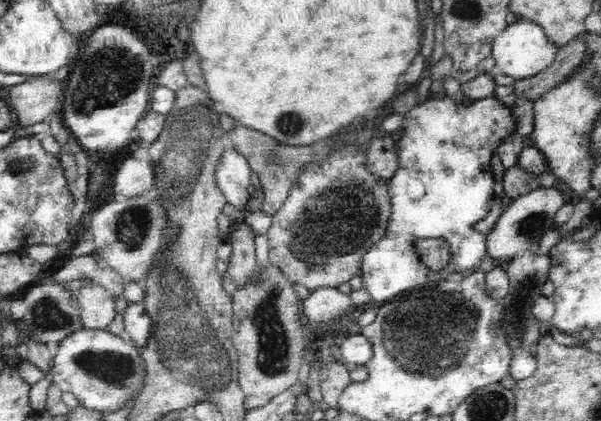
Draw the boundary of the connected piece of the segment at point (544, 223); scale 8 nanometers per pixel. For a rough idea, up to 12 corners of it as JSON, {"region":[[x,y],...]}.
{"region":[[559,189],[514,199],[486,236],[486,253],[511,261],[555,230]]}

